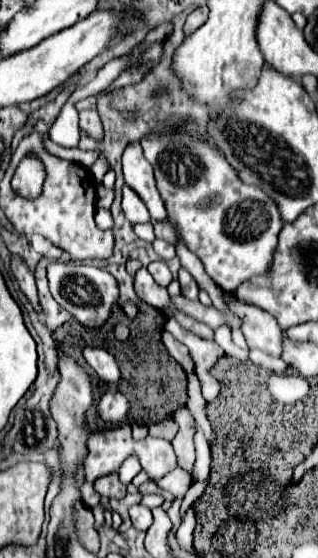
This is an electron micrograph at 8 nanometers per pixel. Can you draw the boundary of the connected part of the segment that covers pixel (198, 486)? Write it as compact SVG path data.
M208 478L191 485L191 488L187 492L187 498L184 498L184 502L182 502L182 514L186 512L186 508L188 508L190 504L193 504L198 498L204 495L206 486L208 486Z

